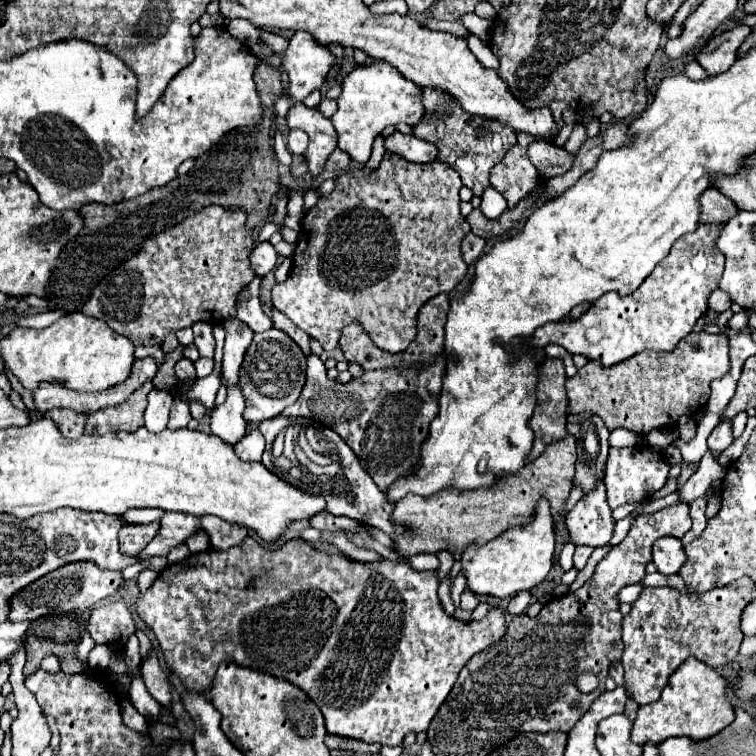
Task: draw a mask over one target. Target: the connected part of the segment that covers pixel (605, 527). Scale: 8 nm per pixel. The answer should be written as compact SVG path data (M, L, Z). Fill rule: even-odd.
M596 484L594 490L586 492L578 500L578 504L566 514L566 544L572 542L576 546L606 546L612 538L614 520L612 510L606 502L604 484Z

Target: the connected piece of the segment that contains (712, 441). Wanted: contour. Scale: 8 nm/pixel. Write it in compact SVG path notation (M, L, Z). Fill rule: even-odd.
M722 420L712 430L712 434L708 436L708 448L710 450L716 450L716 452L726 450L732 442L734 442L734 438L732 438L732 422L730 420Z

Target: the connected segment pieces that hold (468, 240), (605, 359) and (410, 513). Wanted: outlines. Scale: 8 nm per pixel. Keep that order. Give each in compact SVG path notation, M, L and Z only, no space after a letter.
M472 232L462 240L462 244L460 244L462 258L466 260L468 266L472 266L480 258L480 254L484 250L484 244L486 244L486 240L480 238L480 236L476 236L476 234L472 234Z
M708 188L700 196L700 206L702 214L696 232L678 238L670 254L654 268L636 292L630 296L618 296L616 292L604 294L578 320L544 324L534 332L534 336L530 336L530 348L558 344L570 354L584 354L590 360L602 360L604 366L614 366L646 350L672 352L708 310L708 296L718 288L726 260L714 242L720 236L722 224L738 212L736 204L730 202L718 188Z
M566 436L554 444L548 444L546 450L542 452L540 458L536 458L534 462L526 464L526 468L522 468L522 472L516 472L514 476L502 476L502 480L498 480L498 484L494 484L494 488L480 488L478 492L454 492L454 488L444 488L442 492L438 492L438 496L404 496L402 500L398 500L394 504L394 512L392 518L394 524L404 526L410 536L408 538L396 538L394 540L394 550L404 556L410 558L414 554L420 552L442 552L442 550L462 550L466 546L480 546L486 544L488 540L494 540L498 534L502 534L506 528L512 526L526 526L530 520L534 520L536 514L536 506L540 498L546 498L550 502L550 514L554 514L554 528L560 520L564 520L564 508L566 508L566 500L570 496L572 484L570 480L574 480L574 466L576 466L576 438L574 436Z

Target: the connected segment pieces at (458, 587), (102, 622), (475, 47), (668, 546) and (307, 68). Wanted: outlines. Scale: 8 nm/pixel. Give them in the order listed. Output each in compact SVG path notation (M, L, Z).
M460 572L454 580L451 592L451 598L456 607L458 607L460 604L460 596L465 588L466 588L466 578L462 574L462 572Z
M120 599L94 608L88 620L88 632L96 644L114 644L124 648L128 636L136 632L129 601Z
M470 34L470 38L468 38L468 46L470 46L472 54L478 58L478 62L480 62L484 68L498 70L498 58L492 56L492 50L488 48L488 44L480 42L474 34Z
M664 536L654 542L654 564L660 574L678 574L682 564L686 562L684 546L678 538Z
M298 30L290 38L282 62L290 78L290 96L298 102L302 102L310 92L320 90L332 68L340 68L336 56L304 30Z

